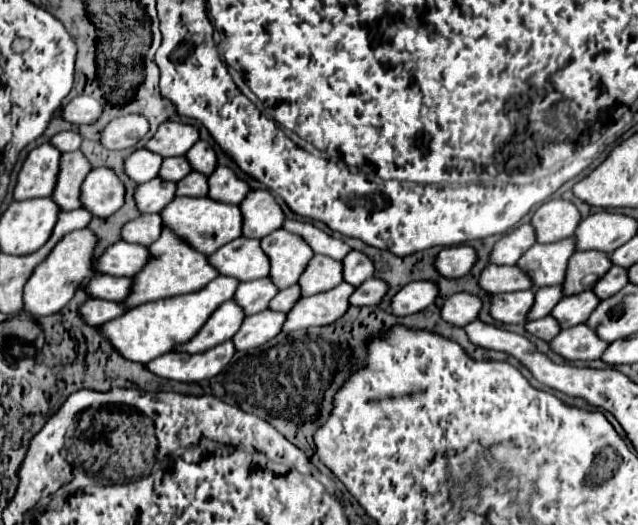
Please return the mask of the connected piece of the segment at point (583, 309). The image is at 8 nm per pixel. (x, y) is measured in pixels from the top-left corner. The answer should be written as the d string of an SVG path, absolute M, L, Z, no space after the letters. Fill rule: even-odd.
M586 290L582 294L564 296L558 302L558 306L554 306L552 316L560 322L562 328L570 328L570 326L586 322L586 318L590 318L590 314L594 312L598 304L600 304L598 296L592 290Z

